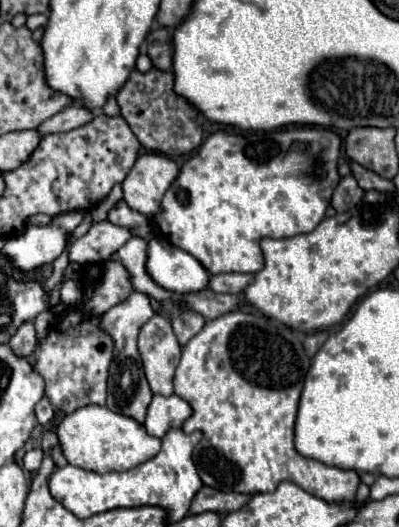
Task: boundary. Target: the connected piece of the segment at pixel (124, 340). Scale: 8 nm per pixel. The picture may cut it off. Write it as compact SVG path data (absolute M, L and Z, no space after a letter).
M134 291L126 301L114 305L110 311L106 311L100 317L100 327L110 335L114 341L114 361L110 363L110 377L108 377L108 409L128 415L136 419L138 423L144 423L146 409L152 399L152 391L146 383L144 371L142 371L142 359L136 349L136 337L140 327L154 315L154 309L150 307L150 299L144 293Z

